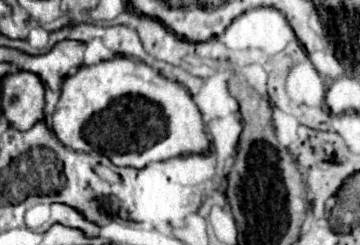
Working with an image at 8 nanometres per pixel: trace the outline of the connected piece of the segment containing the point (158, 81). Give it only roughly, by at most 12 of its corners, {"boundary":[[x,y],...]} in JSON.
{"boundary":[[124,56],[64,80],[52,130],[116,166],[210,152],[192,96]]}

